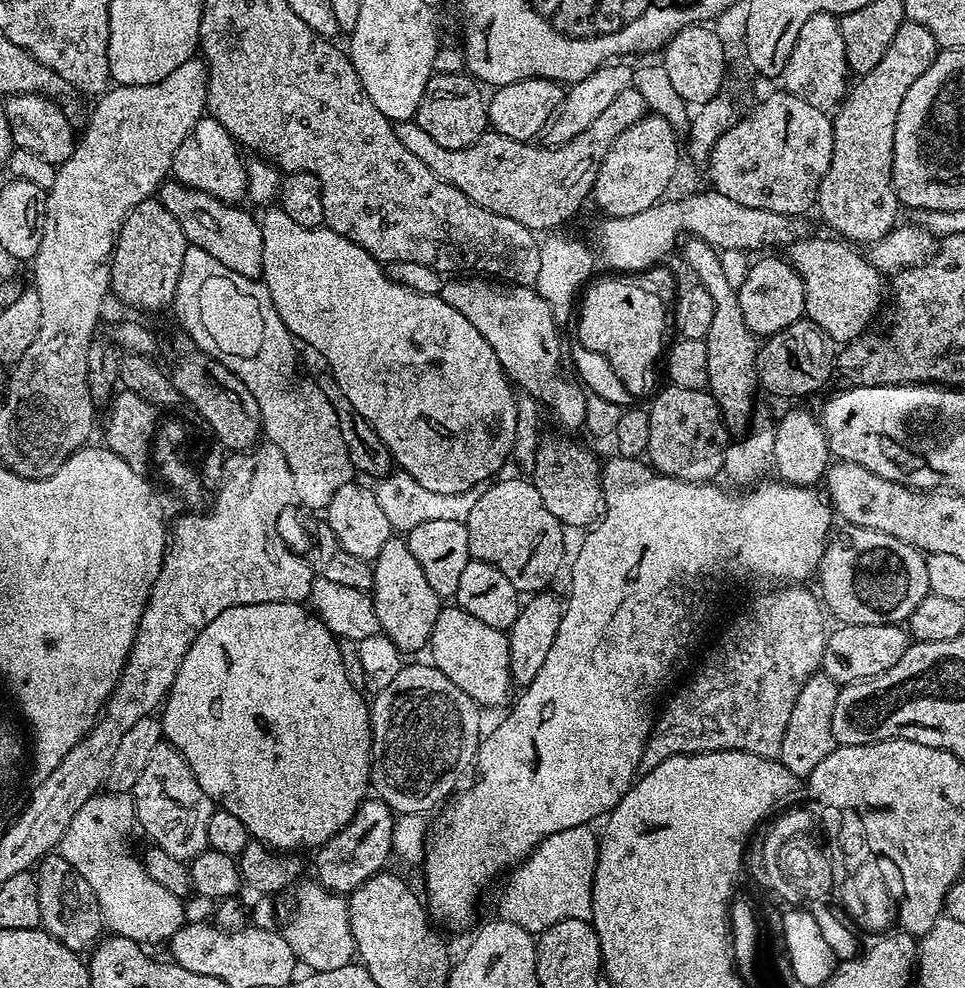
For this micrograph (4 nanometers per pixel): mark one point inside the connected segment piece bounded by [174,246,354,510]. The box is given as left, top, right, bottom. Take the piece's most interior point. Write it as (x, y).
(231, 318)

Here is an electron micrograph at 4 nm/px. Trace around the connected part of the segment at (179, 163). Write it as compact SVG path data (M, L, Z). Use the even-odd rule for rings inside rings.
M201 118L186 134L186 142L178 146L178 154L174 154L171 175L179 184L202 190L227 204L239 205L248 194L248 170L245 157L240 157L241 149L236 140L218 121Z

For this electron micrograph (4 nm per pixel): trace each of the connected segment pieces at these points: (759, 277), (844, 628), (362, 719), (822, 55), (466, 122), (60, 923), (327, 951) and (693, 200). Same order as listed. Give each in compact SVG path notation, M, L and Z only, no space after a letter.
M764 254L761 260L753 259L748 273L738 289L738 302L742 306L742 318L757 338L767 338L778 330L786 330L794 322L805 319L806 294L802 278L794 271L783 255Z
M840 624L827 633L820 668L836 684L855 684L894 666L906 654L909 643L909 633L899 624Z
M266 602L265 604L247 604L234 606L230 610L222 610L202 634L190 646L186 658L182 658L182 666L178 666L178 674L174 678L174 686L168 691L168 698L162 705L163 739L173 744L186 758L190 770L194 770L194 778L198 778L198 786L206 790L213 805L230 810L246 826L249 837L259 840L273 850L295 853L296 848L315 850L327 842L338 830L342 830L354 818L358 806L370 792L372 778L372 731L370 730L370 707L365 693L355 688L346 678L345 667L339 654L337 637L316 617L315 612L304 604L287 604L286 602Z
M819 12L802 22L802 30L798 30L798 38L784 67L782 83L783 91L802 98L802 102L810 102L810 106L832 110L843 101L850 73L837 17Z
M463 71L436 72L426 82L426 90L422 94L422 102L418 102L418 110L414 117L416 124L438 142L438 146L446 146L446 150L462 150L474 142L478 142L481 134L489 131L488 101L481 85L471 75Z
M49 854L35 865L34 875L38 886L38 914L40 915L40 927L49 932L62 946L66 946L71 952L87 953L105 935L106 925L98 898L94 898L94 890L90 890L90 882L66 862L58 854Z
M317 881L305 882L297 887L296 916L281 929L281 936L290 943L297 961L309 971L325 972L350 964L356 956L356 943L350 931L347 899L321 887Z
M707 191L684 196L681 200L665 198L650 206L650 210L642 210L642 214L601 219L594 243L599 259L601 256L610 267L617 268L620 271L617 273L637 274L659 265L664 260L663 256L687 236L706 242L720 252L738 250L747 253L748 248L772 250L775 244L787 246L809 235L810 229L803 224L805 221L801 217L774 214L774 210L738 206L738 202L730 202L726 194Z

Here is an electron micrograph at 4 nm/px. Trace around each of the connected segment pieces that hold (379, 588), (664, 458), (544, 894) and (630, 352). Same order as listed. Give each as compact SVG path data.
M393 534L386 546L382 546L381 552L376 555L372 564L370 595L380 623L380 632L388 636L394 646L398 646L401 654L416 652L423 644L425 647L431 641L434 622L438 622L442 607L442 598L434 594L430 582L426 582L422 566L418 566L414 554L410 554L407 539Z
M662 388L647 405L650 418L647 463L670 478L695 484L715 481L716 475L719 477L723 473L724 455L730 443L730 433L724 425L718 402L707 390Z
M579 824L570 830L562 830L558 834L550 834L540 845L532 851L525 860L521 860L519 864L511 869L508 881L504 884L504 889L500 892L500 912L498 912L499 919L509 920L518 926L522 926L522 930L533 934L545 932L550 926L554 926L554 922L562 922L566 918L578 918L579 920L591 921L592 918L592 887L594 886L594 870L596 869L596 859L600 853L600 842L597 833L592 833L591 827Z
M616 279L620 280L600 280L597 284L595 284L595 282L589 283L587 287L583 289L582 299L578 304L578 320L580 316L580 333L578 333L578 339L586 347L589 347L590 350L597 351L598 354L602 354L602 356L606 358L607 362L610 362L610 366L614 368L614 373L618 374L618 377L621 378L626 386L626 390L629 391L632 398L638 398L638 396L645 396L645 398L648 398L653 395L654 389L657 387L656 368L658 372L658 365L661 363L662 357L666 352L666 339L664 340L664 310L666 310L666 304L659 301L658 298L654 297L653 294L650 294L649 291L643 291L641 287L636 286L631 279Z

